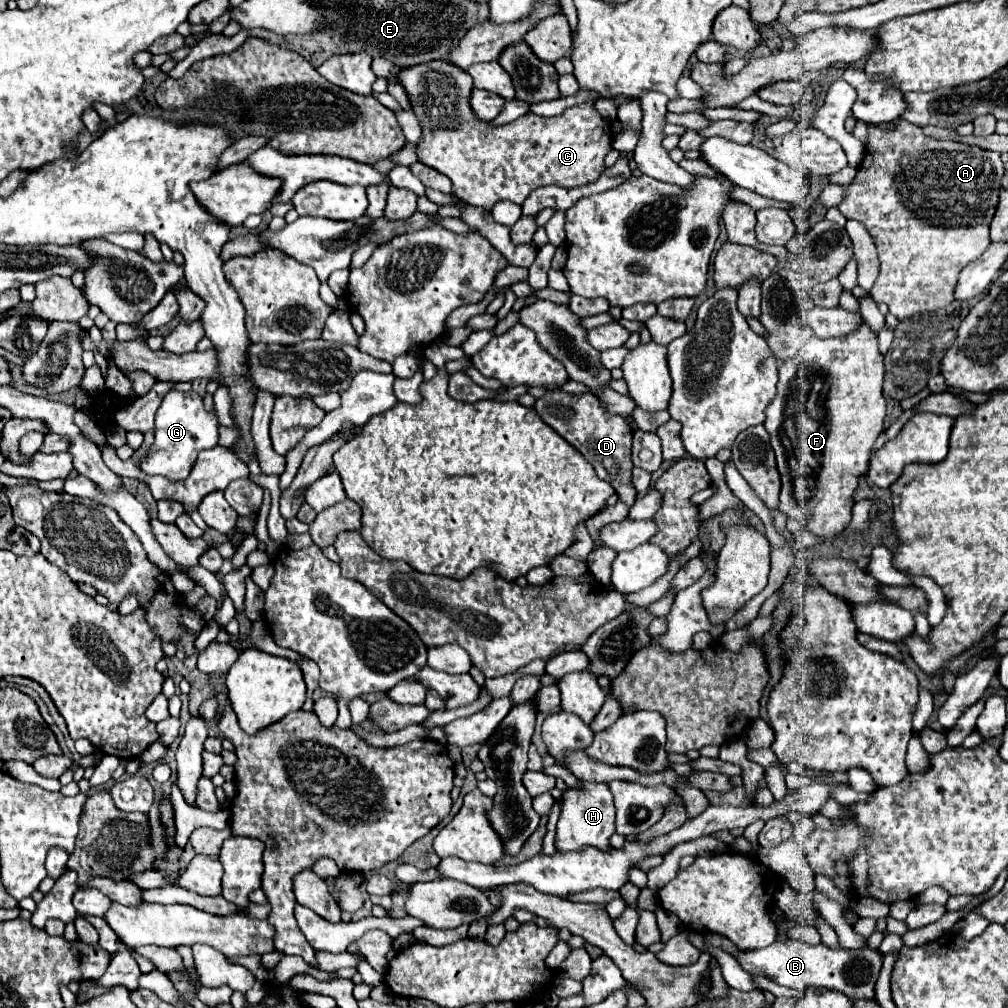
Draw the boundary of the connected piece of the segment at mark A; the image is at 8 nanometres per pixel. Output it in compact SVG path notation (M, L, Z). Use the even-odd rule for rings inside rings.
M896 119L892 123L892 129L868 125L864 159L858 165L856 177L844 185L846 193L838 209L846 219L864 223L872 235L878 247L880 275L876 277L870 295L874 301L886 303L890 313L902 321L912 315L950 305L960 269L988 249L988 227L1002 187L1002 181L988 181L988 169L990 173L1000 171L1002 159L996 151L926 137L920 127L904 119Z

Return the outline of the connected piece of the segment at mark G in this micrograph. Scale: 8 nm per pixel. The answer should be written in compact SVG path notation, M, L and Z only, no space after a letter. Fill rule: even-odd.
M176 391L166 393L156 411L156 433L154 445L148 457L140 463L140 469L146 475L162 475L170 481L184 481L196 463L196 457L202 449L212 449L218 445L218 415L216 409L206 409L204 401L198 393Z

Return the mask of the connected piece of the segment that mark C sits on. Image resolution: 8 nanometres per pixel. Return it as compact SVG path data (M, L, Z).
M446 59L400 69L400 83L406 89L412 111L420 117L422 125L422 137L416 143L418 161L444 173L452 181L452 195L476 207L492 209L492 205L502 199L522 205L524 199L542 185L560 185L570 189L592 183L604 171L604 157L612 151L612 135L606 129L610 123L604 123L592 103L574 105L556 117L526 113L512 123L492 125L490 121L480 121L470 107L470 95L474 89L472 77L464 69L456 69L456 65Z

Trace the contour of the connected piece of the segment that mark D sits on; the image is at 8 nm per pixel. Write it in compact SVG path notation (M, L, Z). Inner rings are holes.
M554 389L546 397L538 399L534 409L544 423L548 423L558 435L562 435L572 447L576 447L584 455L584 459L590 461L590 465L594 467L600 479L614 485L620 501L624 501L628 507L634 503L636 489L632 487L632 481L630 481L632 467L634 467L630 459L632 431L622 417L608 415L600 399L596 399L596 395L592 393L580 393L570 397L562 389Z

